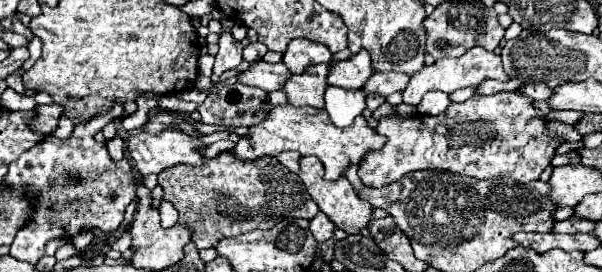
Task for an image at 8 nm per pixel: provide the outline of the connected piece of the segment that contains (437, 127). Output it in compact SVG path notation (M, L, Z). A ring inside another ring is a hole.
M500 92L492 96L478 96L474 94L470 100L460 104L450 104L448 110L440 116L416 116L416 118L398 118L388 116L378 122L376 132L388 138L386 146L380 152L368 152L364 158L364 164L360 164L358 176L364 182L364 186L380 188L384 184L390 184L394 180L400 180L400 176L412 172L412 170L450 170L456 174L472 176L478 180L494 180L504 178L510 174L510 180L514 182L532 182L538 180L544 168L552 162L556 156L556 148L564 142L558 134L550 132L546 128L546 118L542 110L536 110L532 106L532 98L520 94L520 92Z

